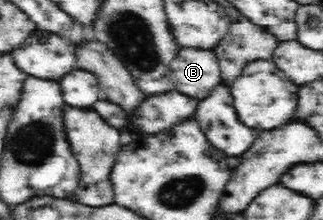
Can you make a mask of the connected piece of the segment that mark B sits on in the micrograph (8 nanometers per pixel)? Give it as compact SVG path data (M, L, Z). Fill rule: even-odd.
M180 48L180 52L176 54L176 58L170 61L169 78L174 88L178 88L182 94L194 98L206 98L210 96L212 88L216 88L220 84L220 66L218 66L218 58L212 50L204 50L204 48Z

